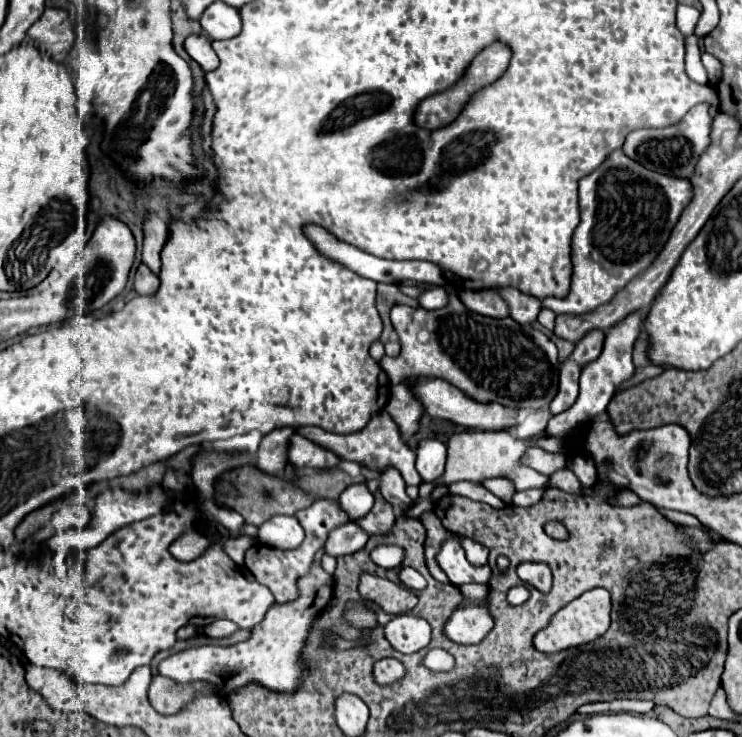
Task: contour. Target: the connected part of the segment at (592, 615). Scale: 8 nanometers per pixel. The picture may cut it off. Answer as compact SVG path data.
M593 588L585 594L581 594L579 598L575 598L573 602L569 602L565 608L561 608L549 622L547 628L543 628L537 636L535 636L535 648L551 654L551 652L559 652L559 650L567 650L567 648L575 648L575 646L583 646L587 642L595 642L597 638L601 638L609 624L611 624L611 594L603 588Z

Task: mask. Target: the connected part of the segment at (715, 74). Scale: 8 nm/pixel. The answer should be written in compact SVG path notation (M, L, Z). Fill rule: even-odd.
M703 52L703 54L701 54L701 60L703 60L703 66L705 66L707 74L709 74L713 80L721 78L721 62L719 62L715 56Z

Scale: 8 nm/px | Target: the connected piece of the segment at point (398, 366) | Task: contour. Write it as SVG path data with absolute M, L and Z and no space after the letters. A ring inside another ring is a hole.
M455 294L445 308L429 312L393 306L391 322L401 340L401 354L379 362L391 384L399 384L407 376L443 378L479 402L495 400L513 408L547 408L555 398L559 364L553 364L551 356L557 356L557 346L541 330L533 328L529 334L513 318L487 318L469 312ZM421 330L429 332L423 342L419 340Z

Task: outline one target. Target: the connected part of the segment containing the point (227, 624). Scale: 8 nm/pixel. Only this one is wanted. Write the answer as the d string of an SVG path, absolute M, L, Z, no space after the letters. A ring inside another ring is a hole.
M215 620L213 624L209 624L209 626L203 628L203 632L205 632L207 636L213 636L213 638L229 636L229 634L233 634L235 630L237 630L237 624L231 622L231 620Z

